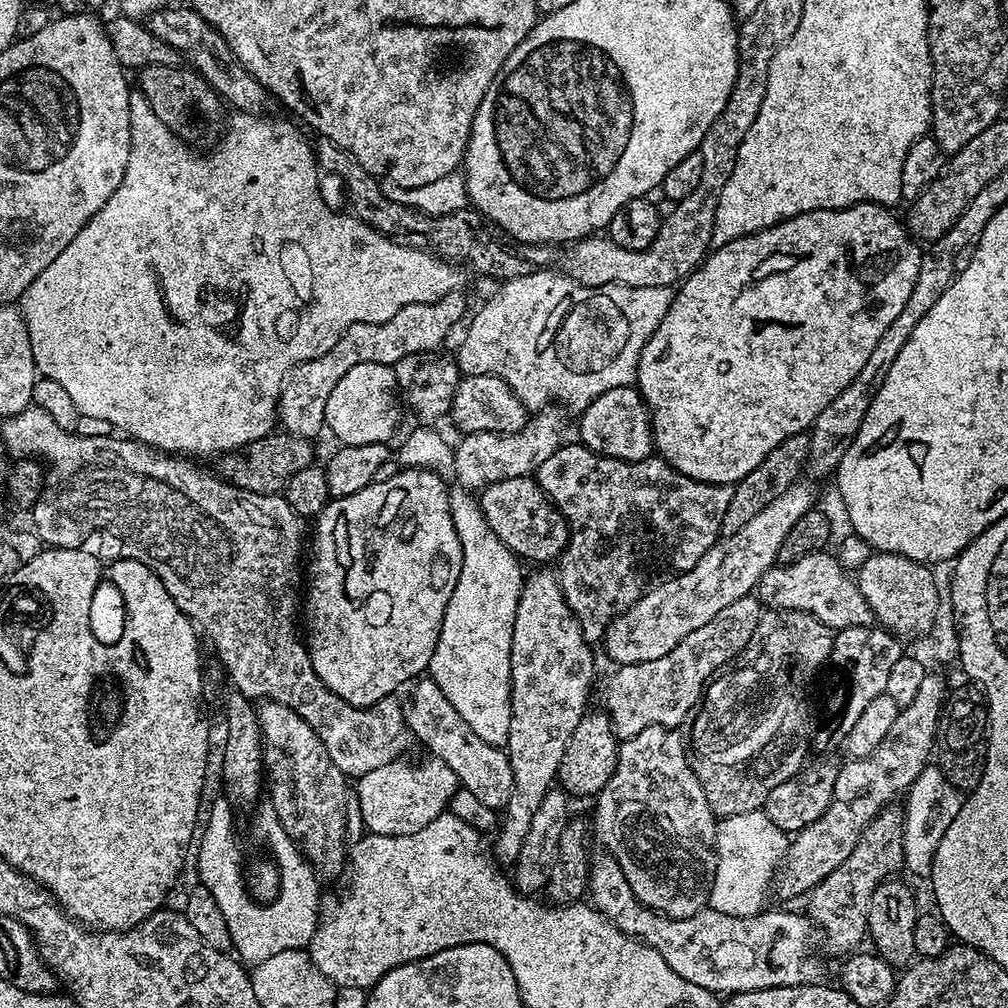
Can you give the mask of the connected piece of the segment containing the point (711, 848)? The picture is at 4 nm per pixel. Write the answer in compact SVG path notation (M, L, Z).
M650 726L646 730L642 730L638 734L634 734L634 738L623 741L619 745L616 754L616 769L610 778L610 782L606 782L606 786L594 798L596 804L596 824L594 820L594 832L600 835L600 840L605 844L607 855L615 858L618 866L622 870L622 874L626 874L626 882L630 882L630 890L634 890L634 894L638 898L638 902L642 902L648 908L653 908L656 912L660 912L663 916L669 916L675 920L682 918L690 918L694 914L703 912L709 907L708 891L712 889L712 876L716 873L716 826L718 818L712 813L710 802L706 802L706 794L702 790L702 786L698 782L698 778L692 769L692 761L689 753L686 751L686 744L680 741L679 731L671 728L663 728L662 726Z

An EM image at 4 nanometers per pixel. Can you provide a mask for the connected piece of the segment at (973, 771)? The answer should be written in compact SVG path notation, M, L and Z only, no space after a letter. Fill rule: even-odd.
M979 687L956 688L947 693L940 718L936 722L934 767L946 774L950 782L961 790L971 790L980 785L984 773L984 753L988 730L988 710L984 693Z

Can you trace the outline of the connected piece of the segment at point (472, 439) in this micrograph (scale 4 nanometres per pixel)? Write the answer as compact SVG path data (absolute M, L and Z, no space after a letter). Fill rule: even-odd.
M540 410L529 419L528 425L520 432L469 432L463 437L464 440L454 448L456 457L456 466L454 469L455 483L465 490L481 490L490 486L494 482L501 482L502 479L518 478L519 476L527 476L535 473L538 466L542 466L542 462L546 462L546 458L550 458L550 454L554 454L554 450L558 450L562 443L560 431L563 430L564 424L560 421L560 416L553 410Z

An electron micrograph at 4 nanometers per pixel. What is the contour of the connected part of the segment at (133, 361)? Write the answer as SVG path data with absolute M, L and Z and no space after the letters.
M139 90L130 91L130 162L126 162L126 174L122 174L122 182L118 186L118 190L114 190L114 194L110 194L106 206L102 206L102 210L98 210L98 214L94 214L94 218L90 218L90 222L86 222L86 226L82 226L82 230L78 230L78 234L72 239L70 246L66 246L66 250L62 250L62 254L58 254L58 258L54 258L54 262L50 262L50 266L46 266L46 270L42 270L42 274L38 274L38 278L34 278L34 282L30 282L30 286L18 301L18 307L20 312L23 313L24 321L28 326L37 373L43 379L59 382L60 385L65 387L66 394L70 394L70 398L74 398L74 406L80 411L81 417L88 419L89 416L92 420L105 420L106 423L113 424L116 428L121 428L121 430L116 430L127 434L131 439L138 440L141 444L149 444L151 448L159 448L161 451L176 451L180 454L189 454L194 458L200 458L196 456L216 455L216 457L219 457L223 453L234 452L237 448L244 448L250 442L269 435L277 427L278 401L280 391L284 389L284 377L302 362L313 360L322 354L326 354L326 350L330 350L330 346L334 346L334 342L338 342L338 338L347 328L354 326L358 322L386 322L386 318L394 318L394 314L398 314L398 310L402 310L402 306L438 302L438 298L455 292L461 287L461 269L453 264L451 260L446 260L444 257L435 254L429 254L423 247L411 246L406 242L397 242L393 237L385 236L377 228L372 228L369 224L363 224L362 221L356 219L355 215L348 214L348 216L343 216L342 213L328 208L327 202L320 197L319 178L321 179L321 177L318 175L318 165L313 145L311 143L307 144L296 133L295 126L297 127L297 125L291 119L288 119L289 121L275 120L274 117L268 115L236 112L233 115L233 120L231 117L230 127L225 131L215 151L211 154L201 154L185 144L184 141L179 140L164 125L162 118L158 118L158 114L154 114L154 110L150 110L150 102Z

